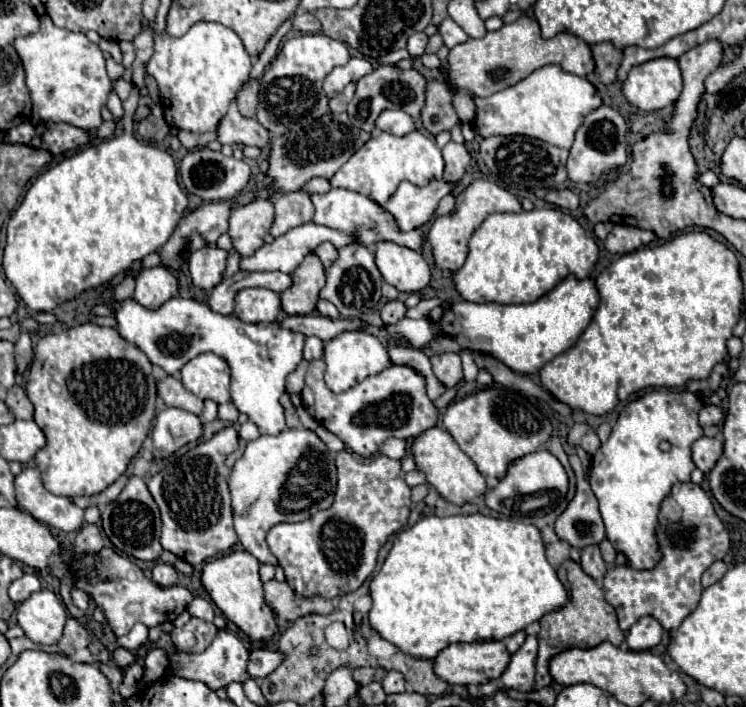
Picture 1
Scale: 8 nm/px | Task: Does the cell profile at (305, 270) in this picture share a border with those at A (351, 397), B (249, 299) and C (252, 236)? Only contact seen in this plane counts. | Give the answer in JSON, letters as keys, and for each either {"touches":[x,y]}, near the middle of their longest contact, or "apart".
{"A":"apart","B":{"touches":[280,303]},"C":"apart"}

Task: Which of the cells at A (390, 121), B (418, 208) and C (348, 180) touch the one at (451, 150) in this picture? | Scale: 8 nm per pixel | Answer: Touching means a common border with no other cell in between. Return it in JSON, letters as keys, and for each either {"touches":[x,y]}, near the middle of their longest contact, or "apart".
{"A":"apart","B":{"touches":[448,182]},"C":{"touches":[443,163]}}

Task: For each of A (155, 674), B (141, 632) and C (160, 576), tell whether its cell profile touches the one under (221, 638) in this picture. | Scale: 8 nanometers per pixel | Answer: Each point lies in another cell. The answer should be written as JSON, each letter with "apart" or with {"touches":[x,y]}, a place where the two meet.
{"A":{"touches":[168,660]},"B":"apart","C":"apart"}

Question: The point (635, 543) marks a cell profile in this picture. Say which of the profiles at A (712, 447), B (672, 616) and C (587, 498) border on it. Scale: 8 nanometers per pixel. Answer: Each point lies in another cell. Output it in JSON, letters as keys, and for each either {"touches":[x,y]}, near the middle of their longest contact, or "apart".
{"A":{"touches":[691,451]},"B":{"touches":[655,531]},"C":{"touches":[598,508]}}

